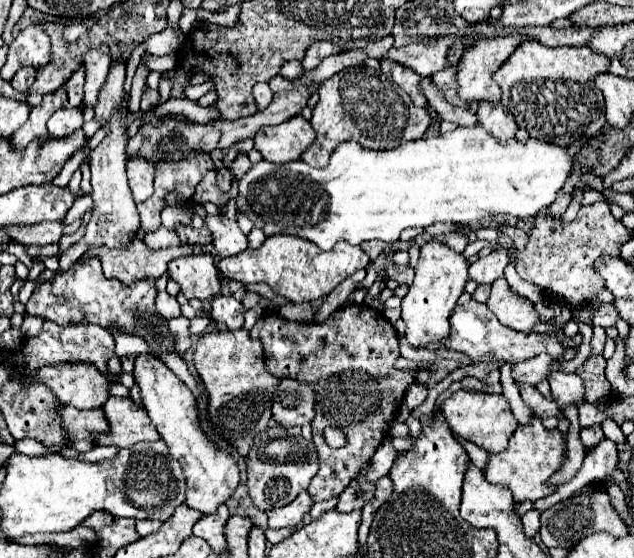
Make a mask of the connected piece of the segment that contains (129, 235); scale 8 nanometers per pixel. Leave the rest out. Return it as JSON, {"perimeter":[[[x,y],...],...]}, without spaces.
{"perimeter":[[[123,105],[123,111],[119,109],[107,123],[107,137],[101,141],[101,145],[97,149],[91,151],[89,155],[89,165],[91,165],[91,185],[93,185],[93,215],[91,221],[87,223],[87,233],[81,241],[73,243],[61,257],[59,257],[59,271],[67,271],[83,253],[85,249],[95,249],[101,245],[107,247],[123,247],[127,245],[133,237],[135,231],[139,231],[139,213],[135,209],[135,201],[131,197],[131,189],[127,183],[127,175],[125,175],[125,165],[127,165],[127,157],[125,157],[125,131],[127,127],[123,127],[123,115],[127,113],[127,107]]]}

